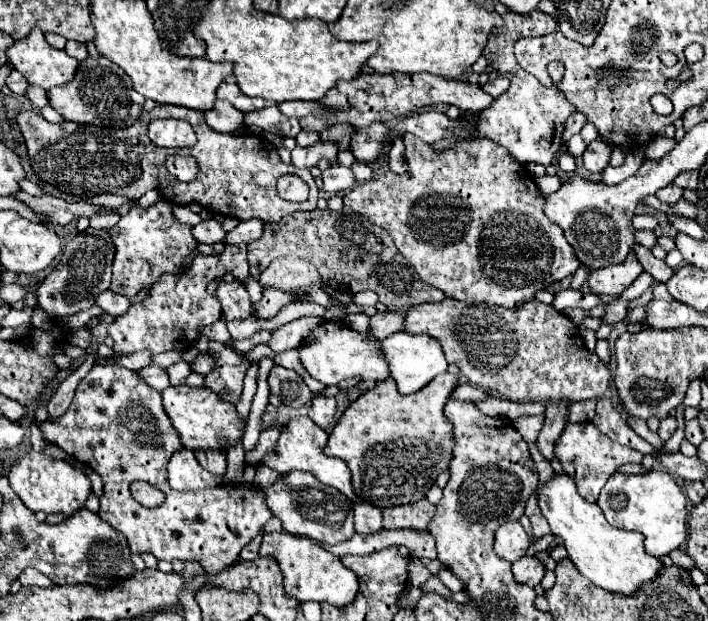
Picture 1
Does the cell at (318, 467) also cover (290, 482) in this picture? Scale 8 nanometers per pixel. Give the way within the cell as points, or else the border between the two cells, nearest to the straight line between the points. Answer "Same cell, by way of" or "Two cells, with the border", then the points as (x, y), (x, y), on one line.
Two cells, with the border (282, 474), (294, 470), (311, 473), (315, 479), (318, 479), (325, 485), (338, 489), (353, 501)

